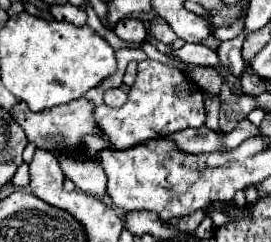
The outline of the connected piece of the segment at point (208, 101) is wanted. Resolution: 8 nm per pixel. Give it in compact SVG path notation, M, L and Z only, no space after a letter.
M211 95L205 97L205 110L206 110L206 125L214 131L220 131L219 126L219 112L220 101L218 95Z

